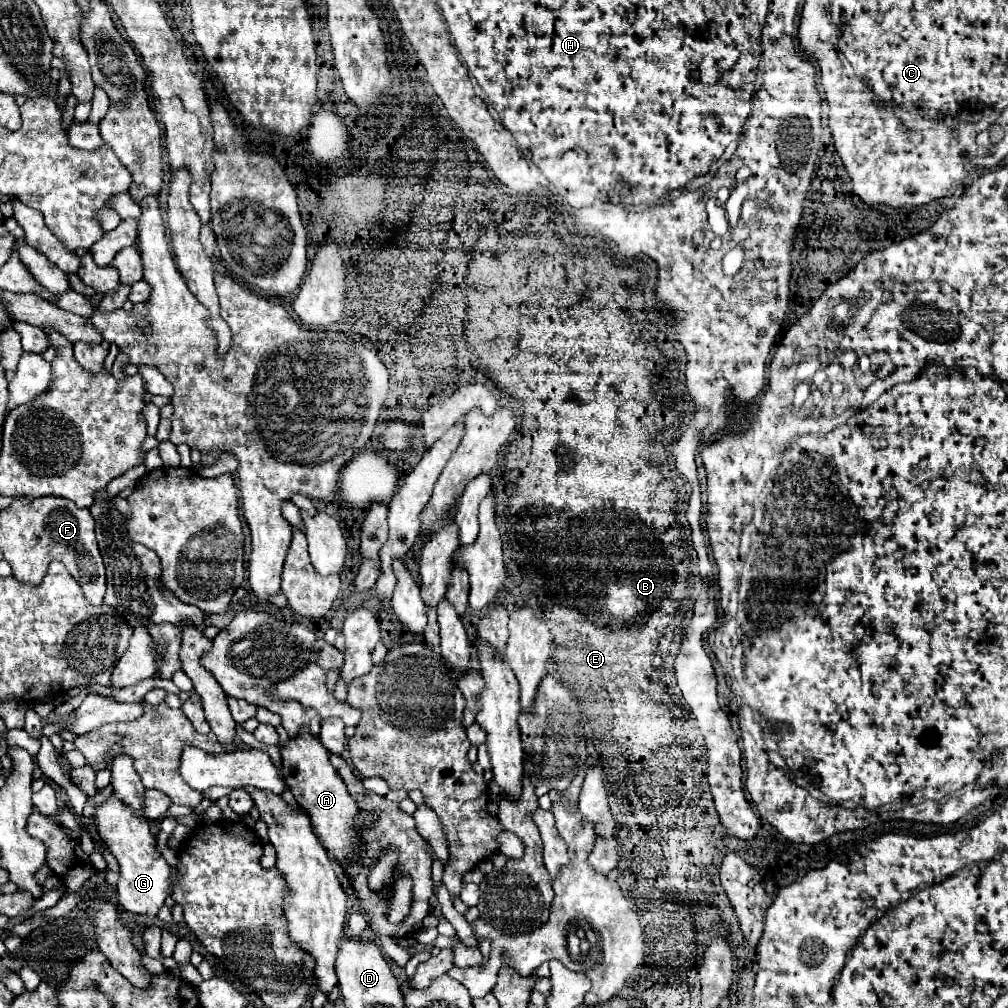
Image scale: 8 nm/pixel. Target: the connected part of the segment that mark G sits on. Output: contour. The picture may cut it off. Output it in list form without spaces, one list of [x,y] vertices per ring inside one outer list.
[[[110,796],[104,804],[96,808],[94,822],[102,842],[110,848],[120,864],[120,880],[118,880],[118,902],[126,912],[140,916],[156,916],[164,906],[164,900],[172,892],[170,874],[172,868],[162,858],[156,840],[148,830],[148,820],[142,816],[134,816],[118,798]]]

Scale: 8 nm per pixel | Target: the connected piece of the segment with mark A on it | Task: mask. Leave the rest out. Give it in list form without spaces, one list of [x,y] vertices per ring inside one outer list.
[[[302,728],[296,738],[290,738],[286,746],[280,748],[282,756],[282,774],[296,796],[296,802],[304,812],[310,816],[314,834],[320,838],[322,846],[338,860],[352,860],[356,848],[362,844],[358,838],[358,832],[362,828],[368,828],[376,816],[374,814],[364,814],[358,810],[354,798],[348,794],[342,778],[330,764],[330,752],[320,744],[316,736],[308,728]]]

